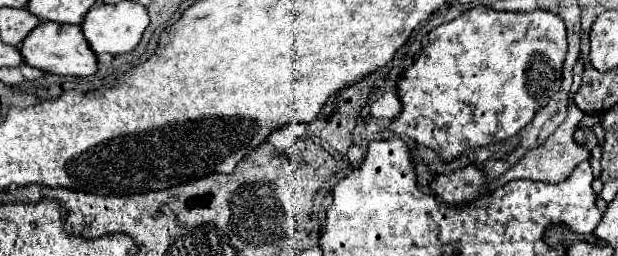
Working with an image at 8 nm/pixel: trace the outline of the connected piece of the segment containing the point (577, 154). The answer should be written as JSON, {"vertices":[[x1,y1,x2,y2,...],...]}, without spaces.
{"vertices":[[577,59,577,63,575,63,575,79,573,79,573,85,571,85,571,105,569,105,569,113,567,113,565,123,563,123,563,125,561,125,561,127,559,127,559,129,557,129,557,131,555,131,555,133,553,133,541,147,537,147,535,151,529,151,529,153,527,153,515,167,511,167,505,175,501,175,499,179,495,179,495,181,491,183,491,189,495,189,495,187,503,187,503,185,505,185,507,181,511,181,511,179,527,179,527,181,559,183,559,181,563,181,563,179,567,179,567,177,571,175,571,171,573,171,575,165,579,165,581,161,589,159,589,151,573,141,573,133,575,133,579,121,583,119,583,113,581,113,581,111,575,107,575,103,573,103,573,93,575,93,575,89,579,89,581,75,583,75,583,59]]}

